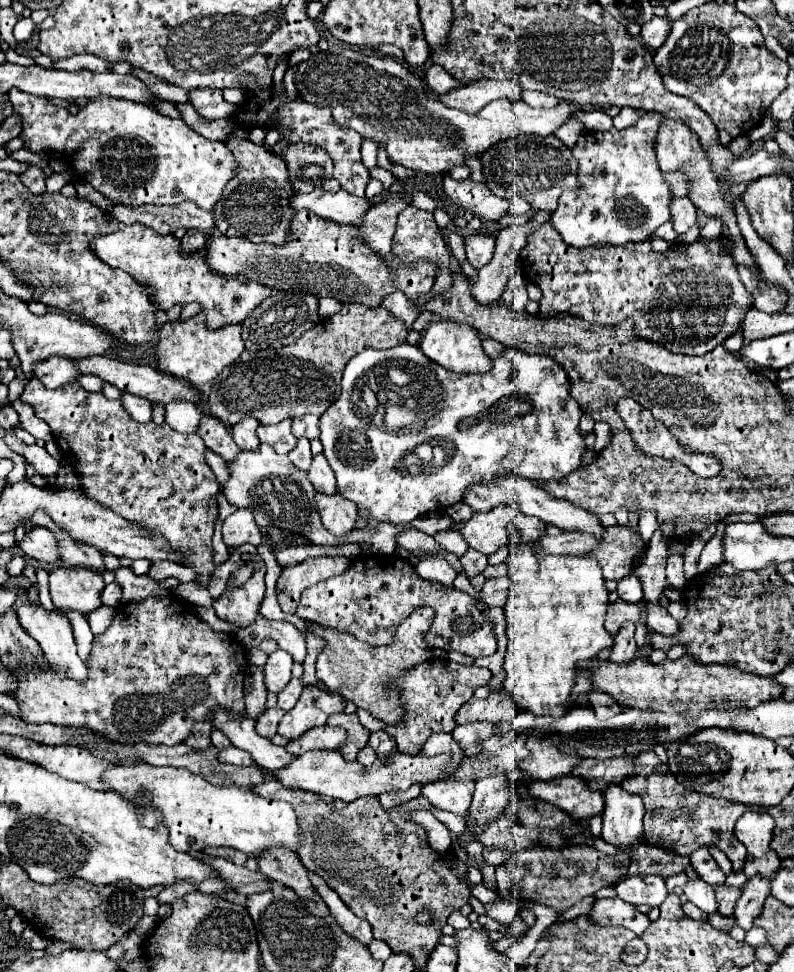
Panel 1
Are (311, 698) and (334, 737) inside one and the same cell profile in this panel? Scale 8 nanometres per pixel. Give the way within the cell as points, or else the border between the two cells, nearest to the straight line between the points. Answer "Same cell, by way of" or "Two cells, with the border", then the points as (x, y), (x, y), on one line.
Two cells, with the border (290, 741), (298, 740), (307, 730), (324, 726), (327, 723)

